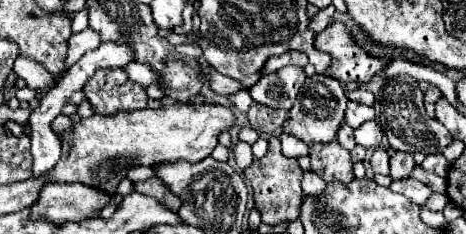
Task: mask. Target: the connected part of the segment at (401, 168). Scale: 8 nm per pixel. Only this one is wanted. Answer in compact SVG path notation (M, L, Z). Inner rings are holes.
M395 152L395 154L389 158L389 164L391 164L389 176L391 176L393 180L407 178L407 176L411 174L411 170L415 168L413 156L411 156L409 152Z

